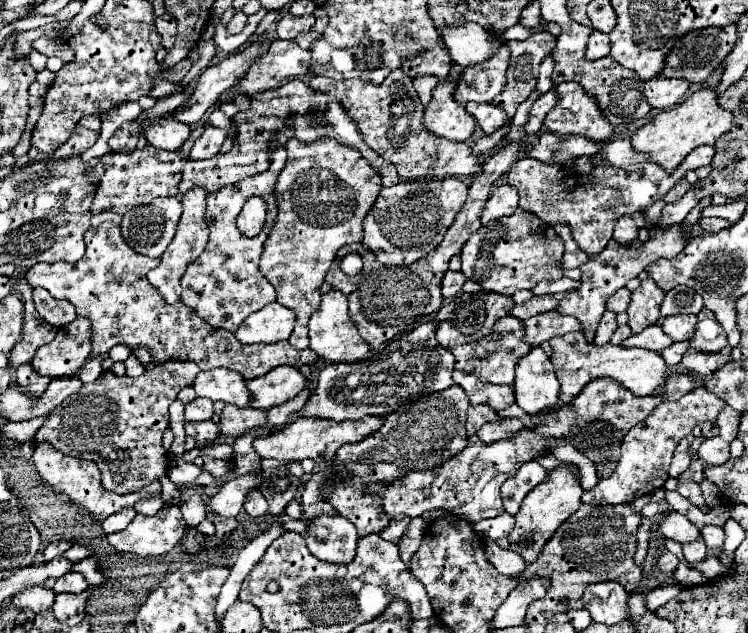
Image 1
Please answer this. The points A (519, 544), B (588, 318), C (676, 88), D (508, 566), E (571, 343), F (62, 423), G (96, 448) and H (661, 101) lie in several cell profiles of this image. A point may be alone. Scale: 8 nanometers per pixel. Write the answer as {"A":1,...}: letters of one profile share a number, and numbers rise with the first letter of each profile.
{"A":1,"B":2,"C":3,"D":4,"E":5,"F":6,"G":6,"H":3}

